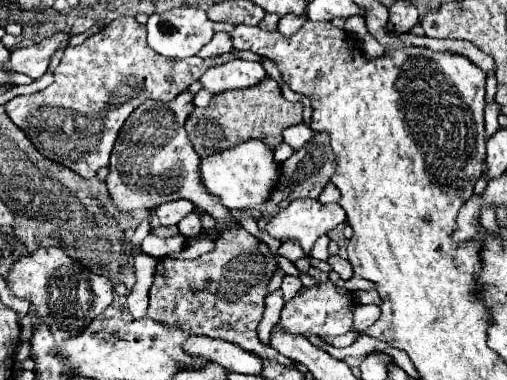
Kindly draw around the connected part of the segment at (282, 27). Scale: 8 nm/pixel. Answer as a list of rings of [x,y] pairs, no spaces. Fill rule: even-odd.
[[[292,16],[282,18],[280,24],[278,24],[278,32],[288,38],[288,36],[292,36],[294,32],[298,32],[298,28],[300,28],[304,22],[306,22],[306,18],[292,18]]]

